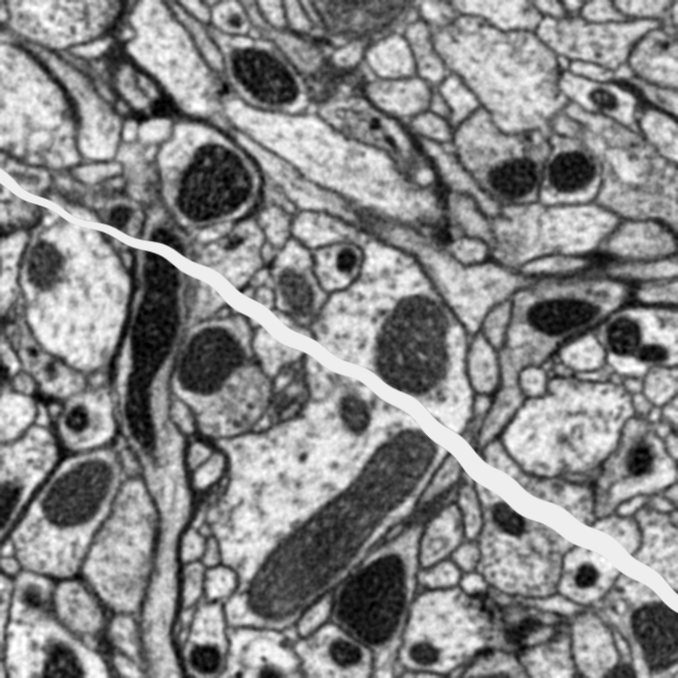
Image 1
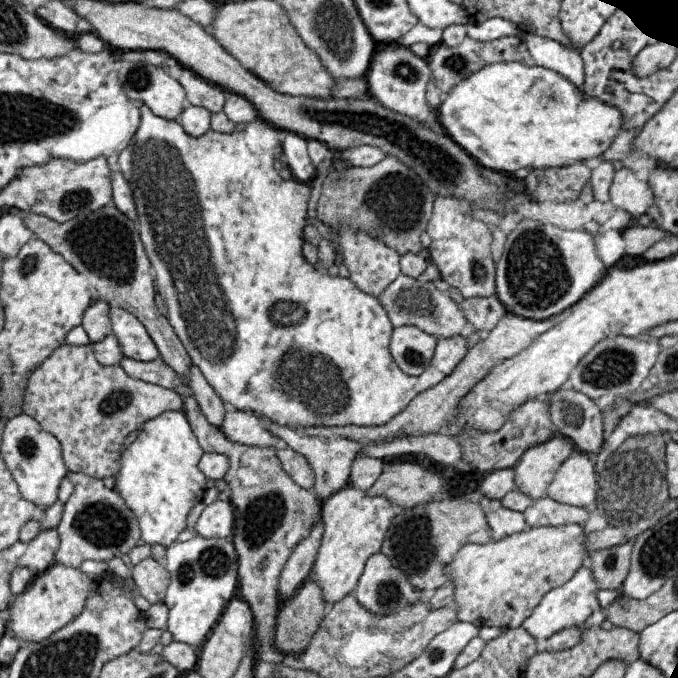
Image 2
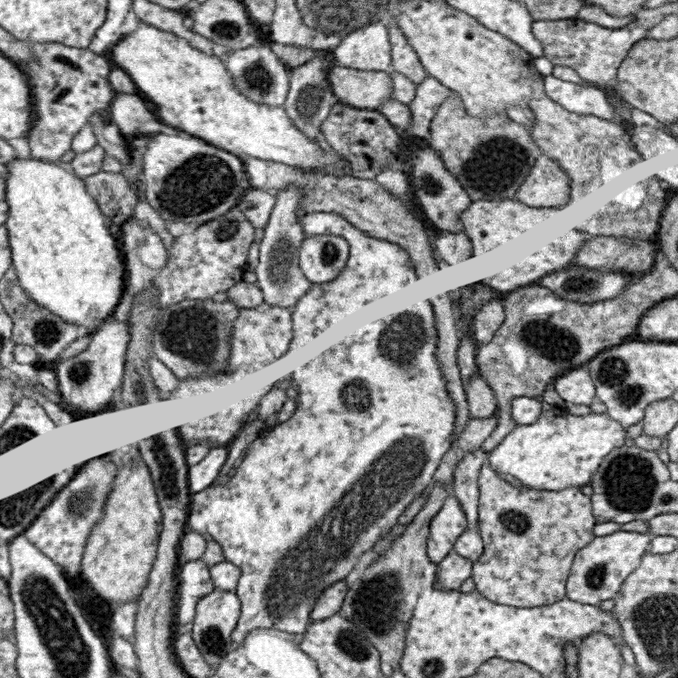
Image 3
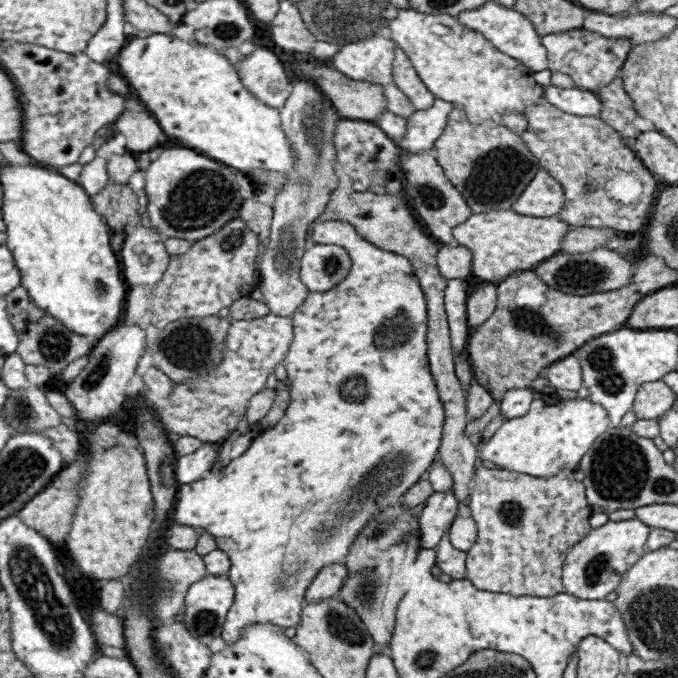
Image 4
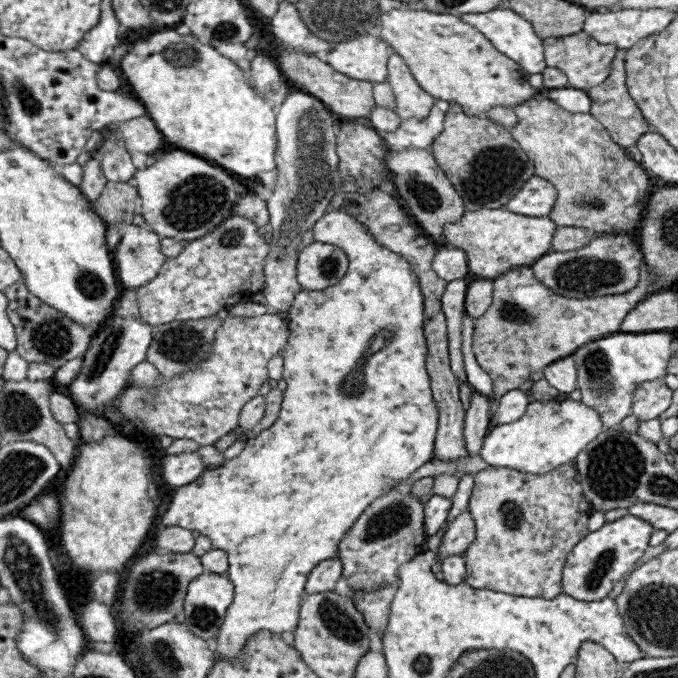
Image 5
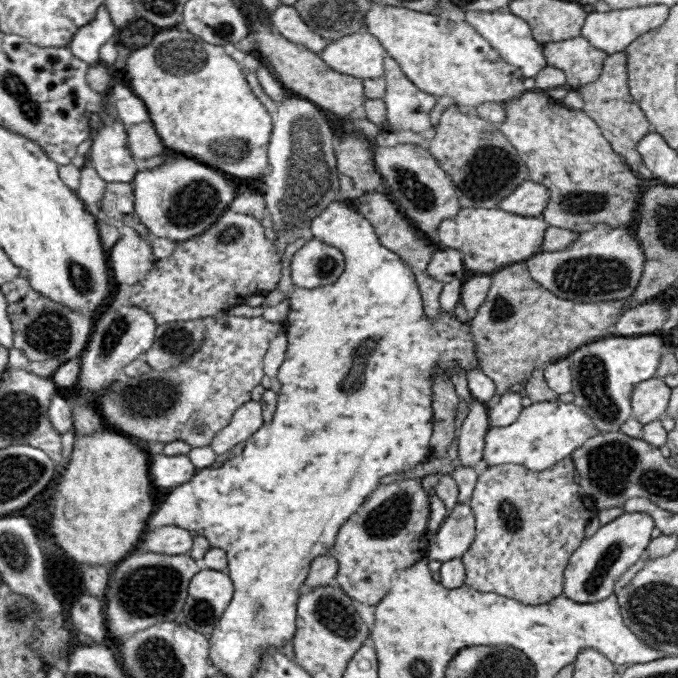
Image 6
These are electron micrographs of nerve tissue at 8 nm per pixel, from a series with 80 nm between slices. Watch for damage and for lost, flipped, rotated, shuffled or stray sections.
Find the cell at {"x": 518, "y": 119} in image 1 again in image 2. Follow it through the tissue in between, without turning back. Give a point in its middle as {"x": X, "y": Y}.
{"x": 499, "y": 583}

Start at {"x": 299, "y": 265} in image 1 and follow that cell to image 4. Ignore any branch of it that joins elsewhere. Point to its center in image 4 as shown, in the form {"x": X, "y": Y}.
{"x": 310, "y": 119}

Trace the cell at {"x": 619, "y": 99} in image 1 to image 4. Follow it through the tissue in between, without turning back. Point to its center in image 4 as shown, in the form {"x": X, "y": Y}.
{"x": 578, "y": 102}

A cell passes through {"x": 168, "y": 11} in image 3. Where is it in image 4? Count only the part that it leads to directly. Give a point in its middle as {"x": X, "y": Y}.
{"x": 139, "y": 13}

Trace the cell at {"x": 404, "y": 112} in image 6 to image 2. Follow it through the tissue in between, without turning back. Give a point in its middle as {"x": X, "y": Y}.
{"x": 546, "y": 512}

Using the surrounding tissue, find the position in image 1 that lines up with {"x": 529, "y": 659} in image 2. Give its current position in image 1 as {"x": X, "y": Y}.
{"x": 564, "y": 14}

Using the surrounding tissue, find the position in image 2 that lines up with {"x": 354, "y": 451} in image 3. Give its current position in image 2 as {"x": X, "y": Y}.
{"x": 242, "y": 289}

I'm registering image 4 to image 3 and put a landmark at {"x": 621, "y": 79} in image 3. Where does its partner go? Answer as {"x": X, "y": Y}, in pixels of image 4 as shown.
{"x": 623, "y": 84}

